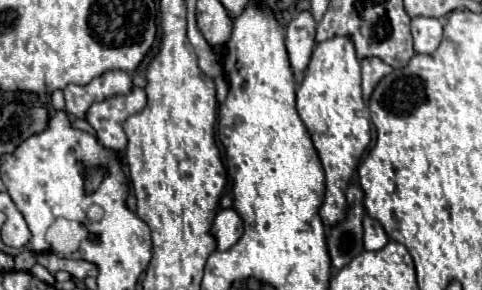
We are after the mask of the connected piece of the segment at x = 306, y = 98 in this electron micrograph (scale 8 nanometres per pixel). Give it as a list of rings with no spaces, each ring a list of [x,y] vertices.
[[[332,36],[330,40],[316,44],[304,80],[296,88],[296,108],[310,132],[326,174],[326,194],[320,206],[320,216],[324,222],[336,224],[344,218],[344,192],[350,178],[372,140],[370,113],[360,90],[360,60],[356,58],[350,36]]]

